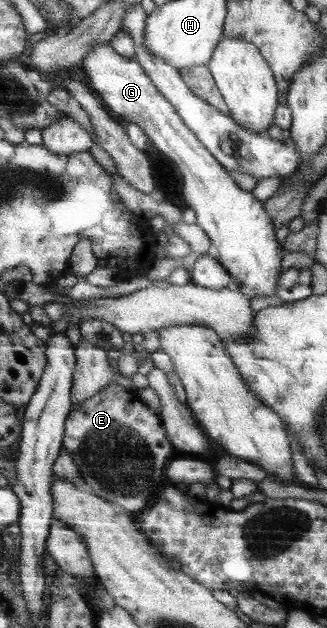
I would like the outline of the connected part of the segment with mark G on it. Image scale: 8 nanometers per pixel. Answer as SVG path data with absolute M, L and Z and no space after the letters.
M101 43L89 50L87 58L79 68L83 70L88 85L104 102L104 106L118 114L125 116L131 123L138 124L145 134L150 138L154 146L165 154L169 160L175 162L178 170L183 174L183 197L185 203L196 214L196 222L210 236L213 251L219 257L220 263L232 274L235 285L246 286L255 290L255 294L260 296L260 304L270 305L276 303L279 277L282 276L281 259L285 251L283 246L279 249L277 236L275 236L275 225L265 209L266 204L259 201L253 191L242 190L237 186L237 180L233 179L218 158L211 154L211 151L199 140L199 137L186 125L178 110L163 96L162 91L151 80L142 64L135 59L123 58L114 50L114 46L109 43Z

